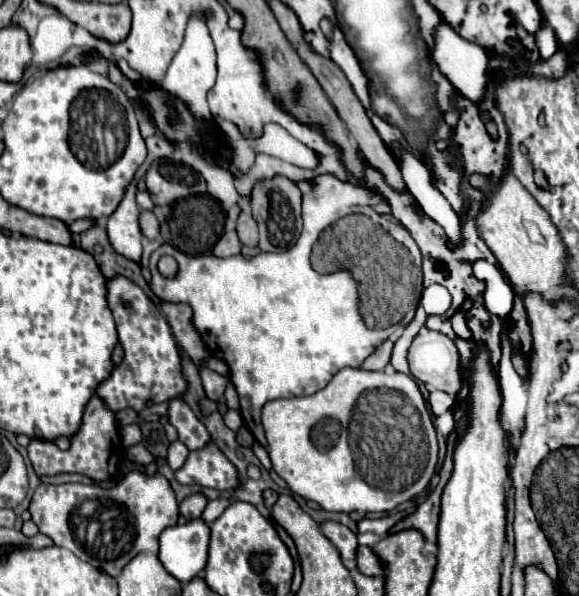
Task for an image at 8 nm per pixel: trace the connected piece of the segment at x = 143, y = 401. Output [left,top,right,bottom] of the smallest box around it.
[96,276,188,412]

